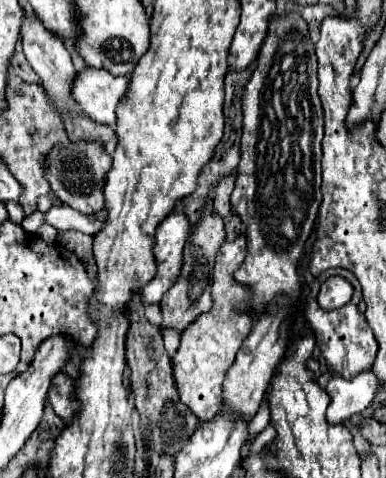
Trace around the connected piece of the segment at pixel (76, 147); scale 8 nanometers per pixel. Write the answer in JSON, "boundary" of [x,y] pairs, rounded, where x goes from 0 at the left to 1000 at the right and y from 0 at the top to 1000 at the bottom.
{"boundary":[[[194,297],[194,301],[179,301],[168,310],[142,310],[132,318],[122,377],[132,385],[132,397],[158,414],[163,427],[231,452],[231,448],[251,448],[272,431],[267,385],[272,385],[282,356],[288,356],[288,326],[272,322],[262,301]]]}

